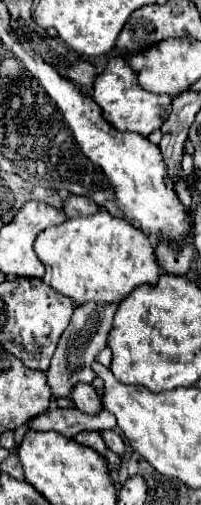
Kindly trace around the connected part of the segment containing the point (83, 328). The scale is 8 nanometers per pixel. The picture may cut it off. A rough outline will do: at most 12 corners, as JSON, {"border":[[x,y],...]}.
{"border":[[119,302],[75,308],[47,370],[53,396],[95,380]]}

